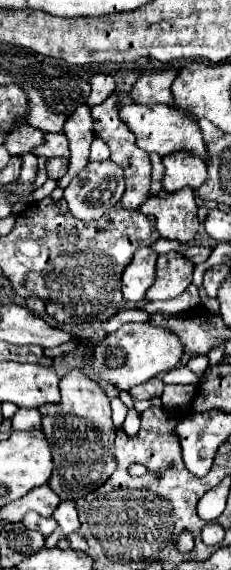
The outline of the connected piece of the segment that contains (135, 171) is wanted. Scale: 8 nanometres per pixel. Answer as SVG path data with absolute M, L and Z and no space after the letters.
M111 94L105 102L97 104L91 108L91 116L93 116L93 130L95 136L99 136L111 150L111 160L115 164L119 164L123 168L125 174L125 194L121 198L121 206L127 208L139 208L141 202L145 202L145 198L149 198L149 180L151 180L151 162L149 162L149 154L145 154L145 150L141 150L135 144L135 134L129 130L129 126L125 126L125 122L121 122L119 118L119 106L123 104L123 96L121 94Z

